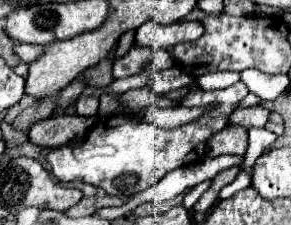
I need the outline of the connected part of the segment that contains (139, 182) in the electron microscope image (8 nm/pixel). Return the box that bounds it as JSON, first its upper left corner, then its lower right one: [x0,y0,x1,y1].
[47,80,247,198]

